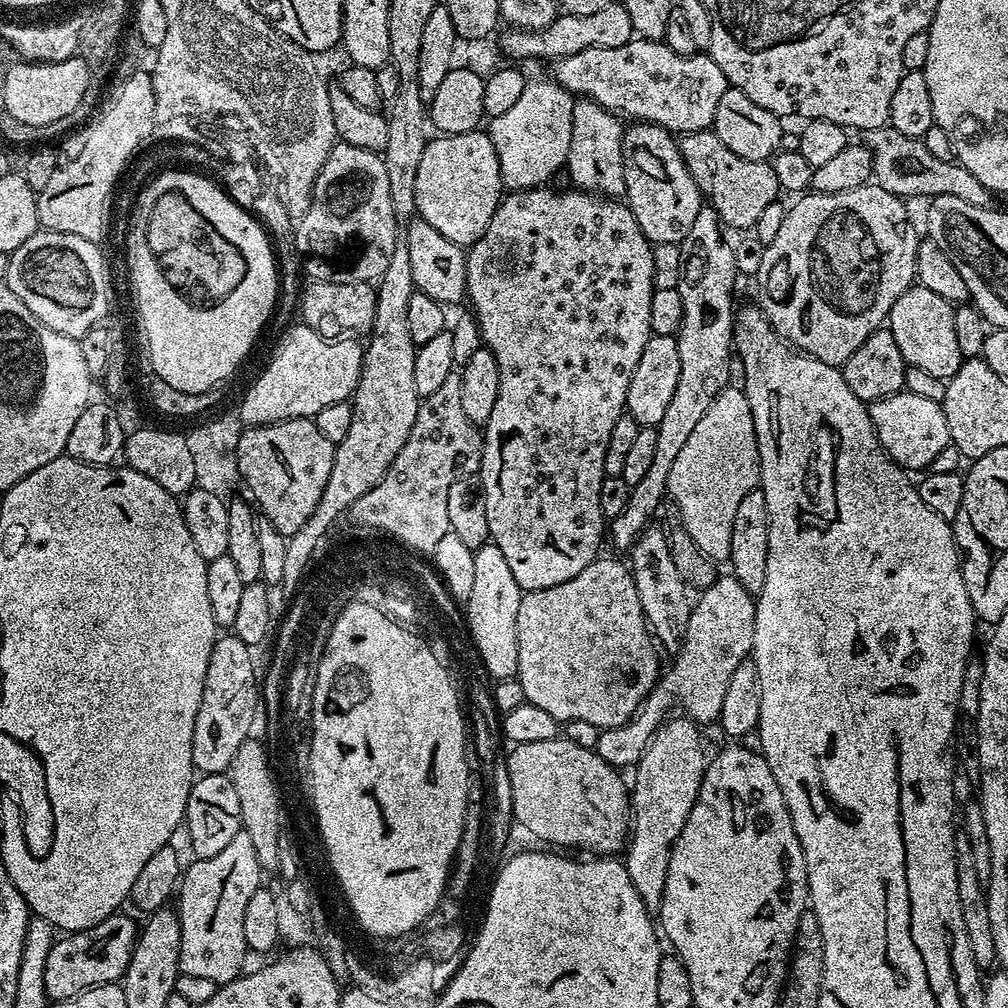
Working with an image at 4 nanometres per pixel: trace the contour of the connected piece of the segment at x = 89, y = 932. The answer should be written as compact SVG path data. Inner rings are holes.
M125 914L107 916L98 926L61 935L46 956L44 985L49 1001L74 998L91 988L115 984L123 977L138 935L137 921Z

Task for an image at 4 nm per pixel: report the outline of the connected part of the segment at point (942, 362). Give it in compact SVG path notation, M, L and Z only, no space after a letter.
M921 286L907 288L902 298L894 302L886 321L887 328L894 334L894 342L898 342L898 350L902 350L905 365L918 366L934 374L934 378L945 381L956 373L962 359L956 312L957 309L946 298L934 294L932 290Z

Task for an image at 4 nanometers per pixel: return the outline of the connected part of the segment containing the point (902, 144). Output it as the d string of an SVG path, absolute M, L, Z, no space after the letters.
M891 126L883 128L871 128L863 133L863 143L868 145L872 152L872 157L876 159L876 170L874 173L874 183L882 186L882 190L890 190L890 194L901 198L908 196L953 196L962 198L974 206L989 207L993 203L993 193L988 191L970 170L966 170L955 159L943 160L938 158L938 154L930 154L926 150L923 139L898 134Z

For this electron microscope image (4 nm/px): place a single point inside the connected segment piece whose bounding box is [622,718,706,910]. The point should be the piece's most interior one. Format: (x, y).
(669, 775)

